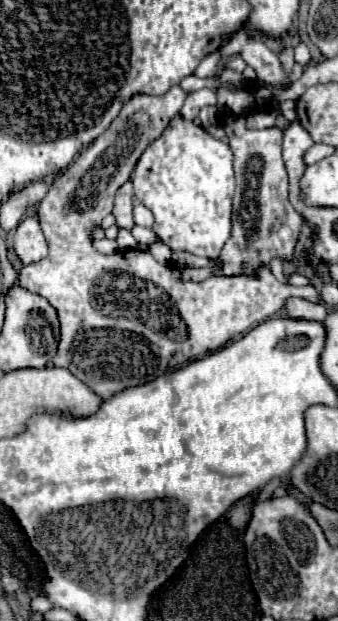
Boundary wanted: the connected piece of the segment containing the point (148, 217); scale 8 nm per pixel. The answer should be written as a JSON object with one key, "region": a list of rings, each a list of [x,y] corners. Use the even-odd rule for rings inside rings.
{"region":[[[137,204],[133,208],[133,218],[135,218],[135,224],[139,224],[139,226],[145,226],[145,228],[153,226],[153,214],[151,214],[151,210],[145,208],[145,206],[141,206],[141,204]]]}

